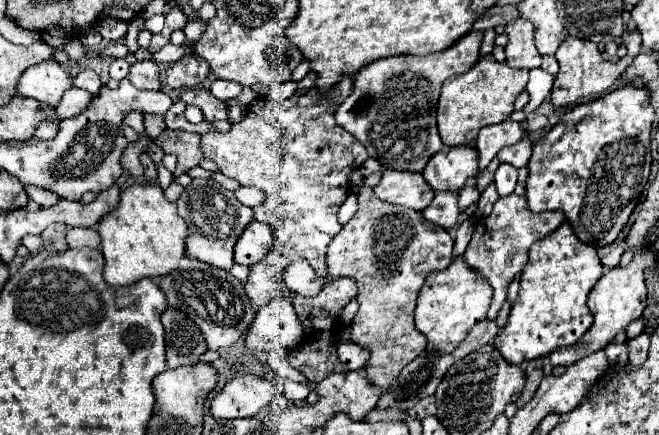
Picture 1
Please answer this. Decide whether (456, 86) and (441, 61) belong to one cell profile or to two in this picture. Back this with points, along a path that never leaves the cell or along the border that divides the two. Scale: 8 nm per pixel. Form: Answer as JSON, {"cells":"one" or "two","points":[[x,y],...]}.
{"cells":"two","points":[[445,148],[437,127],[437,103],[441,94],[441,87],[452,76],[466,73],[466,70],[469,70],[477,63],[481,55]]}

